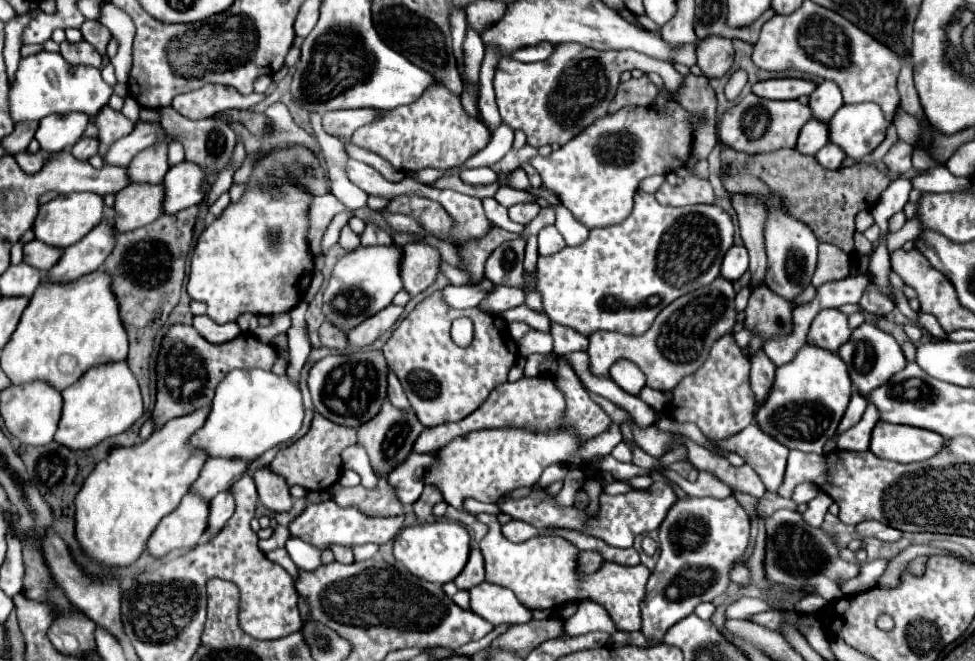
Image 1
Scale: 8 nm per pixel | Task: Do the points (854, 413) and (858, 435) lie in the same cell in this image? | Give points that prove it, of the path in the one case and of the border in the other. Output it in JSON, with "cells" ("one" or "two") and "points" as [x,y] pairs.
{"cells":"two","points":[[836,437],[848,432],[861,421],[869,401]]}

